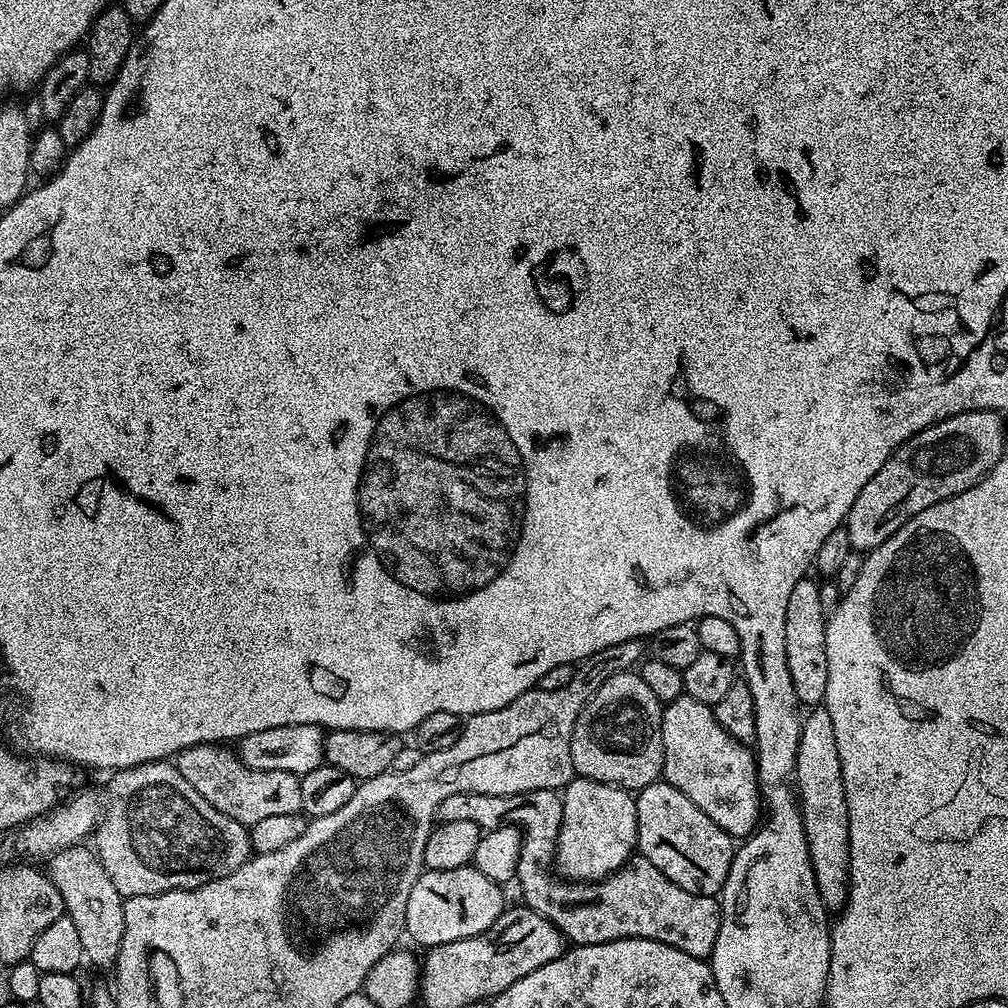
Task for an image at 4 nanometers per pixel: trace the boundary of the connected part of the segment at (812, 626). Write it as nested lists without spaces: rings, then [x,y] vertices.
[[[805,578],[794,586],[790,602],[786,602],[786,666],[790,666],[790,682],[794,682],[794,694],[801,705],[820,706],[826,694],[826,614],[819,597],[820,585]]]

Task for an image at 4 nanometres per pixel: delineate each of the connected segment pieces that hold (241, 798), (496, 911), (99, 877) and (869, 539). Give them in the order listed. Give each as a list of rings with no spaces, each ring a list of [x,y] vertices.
[[[199,744],[177,752],[174,757],[176,768],[222,814],[234,818],[238,823],[251,826],[278,814],[300,812],[302,790],[300,777],[282,770],[254,770],[241,762],[239,755],[228,746]]]
[[[475,866],[458,870],[438,870],[437,872],[421,871],[414,882],[414,890],[410,890],[410,898],[406,902],[406,918],[404,926],[407,935],[412,935],[423,946],[458,942],[462,938],[470,938],[474,934],[482,934],[482,930],[490,927],[503,914],[506,901],[501,885],[495,884],[486,874],[482,874]]]
[[[84,844],[63,848],[49,857],[46,870],[62,894],[65,913],[77,927],[85,959],[96,967],[111,971],[117,960],[125,926],[124,898],[118,894],[95,851]]]
[[[974,410],[954,414],[945,420],[939,420],[928,428],[922,429],[914,434],[905,444],[901,444],[896,452],[885,462],[882,470],[862,486],[862,494],[854,498],[854,506],[848,512],[846,527],[850,534],[850,542],[853,549],[860,554],[867,554],[873,548],[882,546],[886,538],[894,535],[914,514],[934,506],[938,501],[945,500],[951,496],[962,494],[970,490],[970,486],[977,484],[983,476],[993,468],[1004,455],[1004,420],[999,411]]]

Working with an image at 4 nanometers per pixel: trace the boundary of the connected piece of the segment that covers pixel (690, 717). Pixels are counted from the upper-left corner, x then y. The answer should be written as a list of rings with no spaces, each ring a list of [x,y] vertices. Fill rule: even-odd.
[[[682,695],[674,702],[663,705],[660,713],[660,737],[664,751],[663,779],[677,788],[710,822],[714,822],[730,837],[747,838],[756,831],[762,820],[762,801],[760,783],[756,781],[756,757],[747,744],[735,740],[724,727],[716,721],[713,705],[698,702],[698,698]]]

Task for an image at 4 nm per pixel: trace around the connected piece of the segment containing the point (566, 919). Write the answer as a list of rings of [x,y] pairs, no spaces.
[[[547,788],[546,790],[523,792],[517,796],[495,796],[494,794],[474,794],[473,792],[450,794],[450,798],[442,798],[436,814],[441,821],[472,820],[481,830],[499,828],[505,822],[517,825],[522,833],[522,839],[515,883],[520,884],[520,892],[524,895],[523,903],[530,910],[534,910],[542,918],[550,921],[564,936],[565,941],[579,946],[605,944],[615,940],[644,940],[644,934],[648,934],[648,940],[650,940],[650,934],[664,936],[662,930],[666,924],[666,916],[670,912],[678,912],[676,904],[686,900],[687,891],[682,890],[682,886],[670,882],[670,878],[666,878],[666,874],[662,874],[662,870],[658,870],[658,866],[654,866],[654,862],[650,862],[645,856],[633,855],[616,872],[595,882],[565,882],[555,871],[547,872],[546,869],[540,868],[540,859],[543,856],[551,857],[555,853],[563,809],[561,797],[553,789]]]

